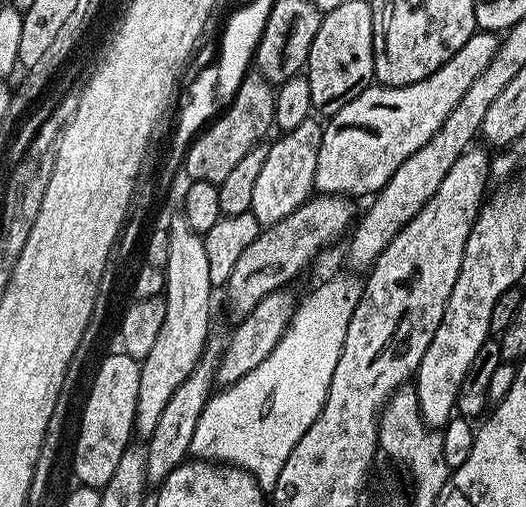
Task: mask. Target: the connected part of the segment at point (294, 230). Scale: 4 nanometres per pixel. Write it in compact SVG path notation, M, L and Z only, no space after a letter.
M317 193L290 212L290 216L278 220L278 224L263 227L254 244L250 244L250 248L242 252L238 264L234 264L234 272L230 272L226 293L233 319L239 320L254 312L258 300L292 284L288 282L294 281L300 270L306 269L331 242L338 241L340 237L343 239L354 222L352 202L351 197L342 194Z

